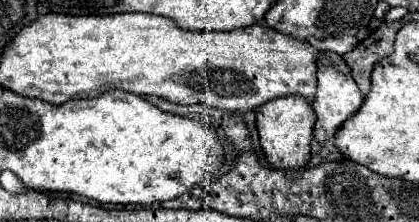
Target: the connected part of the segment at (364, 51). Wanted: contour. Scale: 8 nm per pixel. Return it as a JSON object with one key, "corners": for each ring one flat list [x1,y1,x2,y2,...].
{"corners":[[403,19,393,23,383,21,379,29,375,29,365,41,361,41,351,53,345,55,347,65,351,65,353,79,357,81,363,95,369,93,371,71,375,67,375,61,381,61,383,57,389,57,393,53,393,39,401,27]]}

